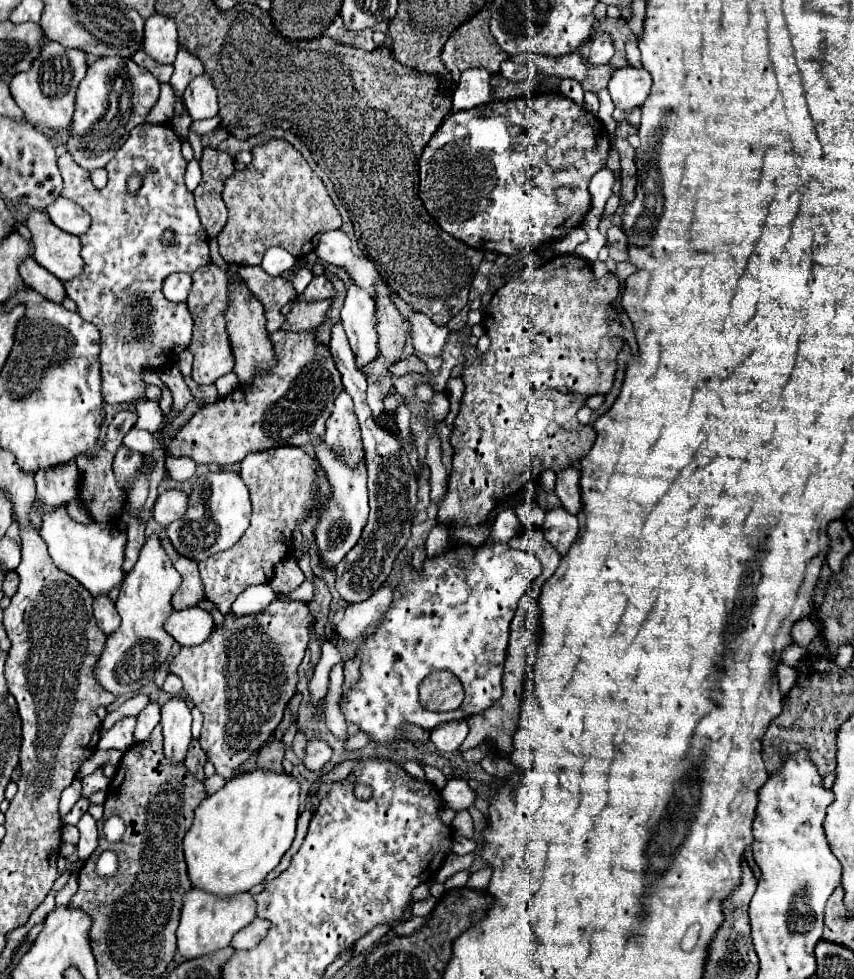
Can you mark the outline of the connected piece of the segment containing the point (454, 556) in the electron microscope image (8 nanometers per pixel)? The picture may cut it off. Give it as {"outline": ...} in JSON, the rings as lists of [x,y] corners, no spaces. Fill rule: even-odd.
{"outline":[[[494,544],[494,546],[452,546],[446,554],[438,556],[436,560],[426,560],[424,562],[424,572],[418,576],[412,568],[404,568],[402,570],[402,582],[394,594],[394,600],[392,600],[392,606],[388,608],[380,628],[376,630],[376,634],[356,650],[356,654],[360,654],[362,658],[362,664],[360,664],[360,682],[356,688],[348,690],[348,698],[346,702],[342,704],[342,712],[344,712],[344,718],[346,722],[354,722],[360,726],[360,730],[364,730],[366,734],[372,736],[372,740],[380,742],[380,744],[388,744],[388,742],[394,742],[394,740],[400,740],[400,732],[398,728],[404,724],[404,722],[410,722],[410,724],[416,724],[416,726],[422,726],[424,730],[432,730],[436,728],[438,724],[442,722],[450,722],[450,720],[464,720],[466,716],[472,716],[472,714],[480,714],[482,710],[486,710],[488,706],[492,706],[500,696],[502,696],[502,670],[504,670],[504,660],[506,660],[506,648],[508,648],[508,638],[510,638],[510,622],[514,618],[514,612],[518,608],[518,602],[520,598],[524,596],[526,588],[530,586],[530,582],[542,572],[542,564],[538,558],[534,558],[532,554],[528,552],[522,552],[522,550],[512,550],[508,544]],[[434,670],[450,670],[454,672],[462,684],[464,684],[464,690],[466,690],[466,698],[462,702],[460,708],[452,710],[452,712],[430,712],[430,710],[424,710],[424,708],[418,708],[418,684],[422,682],[422,678],[426,678],[430,672]]]}

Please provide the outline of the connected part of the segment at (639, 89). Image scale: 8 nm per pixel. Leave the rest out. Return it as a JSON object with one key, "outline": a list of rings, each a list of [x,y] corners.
{"outline":[[[618,68],[610,78],[608,92],[612,96],[615,108],[622,112],[632,112],[640,108],[650,96],[652,78],[644,68]]]}

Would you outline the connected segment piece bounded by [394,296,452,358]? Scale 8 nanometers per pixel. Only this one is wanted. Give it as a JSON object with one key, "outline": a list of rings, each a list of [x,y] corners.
{"outline":[[[398,296],[394,298],[394,302],[396,302],[398,310],[412,322],[410,334],[412,334],[412,340],[414,340],[414,350],[420,352],[420,354],[426,354],[426,356],[442,358],[452,330],[448,326],[434,324],[428,316],[420,314],[420,312],[414,312],[412,306],[408,306]]]}

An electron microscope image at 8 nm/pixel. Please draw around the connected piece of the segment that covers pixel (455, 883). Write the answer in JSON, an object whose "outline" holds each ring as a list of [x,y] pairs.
{"outline":[[[462,870],[462,872],[458,872],[458,874],[454,874],[452,878],[448,878],[448,880],[446,880],[446,888],[450,890],[450,888],[466,886],[466,884],[468,884],[468,880],[470,880],[470,870]]]}

